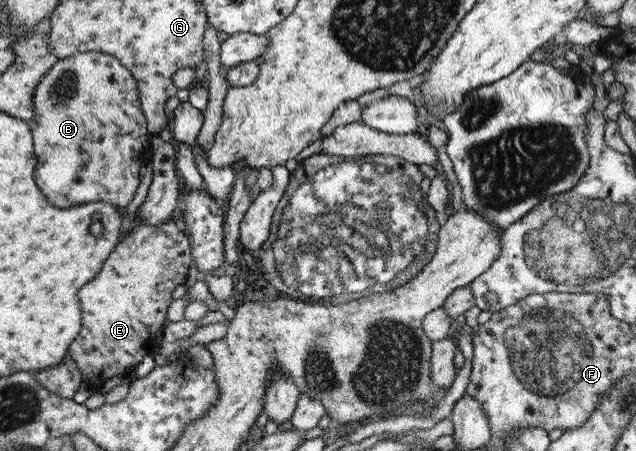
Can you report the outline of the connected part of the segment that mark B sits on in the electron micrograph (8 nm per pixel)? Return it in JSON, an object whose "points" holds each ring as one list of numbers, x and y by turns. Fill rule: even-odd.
{"points":[[80,52,58,59,33,92,34,182,56,208,106,202,125,207,138,187,138,168,151,154,137,82,111,54]]}

